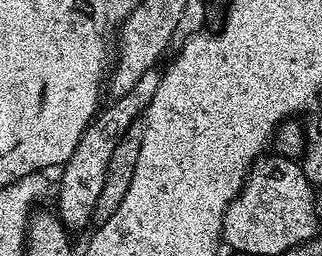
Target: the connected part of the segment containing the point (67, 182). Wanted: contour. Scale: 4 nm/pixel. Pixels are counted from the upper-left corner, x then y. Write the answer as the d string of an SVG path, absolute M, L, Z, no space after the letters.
M156 68L146 70L138 82L134 82L131 90L126 90L126 94L115 97L111 102L112 108L101 107L92 120L91 126L82 134L78 146L74 146L74 154L62 165L60 176L60 194L56 198L58 215L69 230L84 228L88 223L93 223L96 203L102 195L102 186L106 186L106 174L110 166L110 158L114 155L114 150L118 150L118 142L122 142L122 134L130 130L130 126L135 120L141 119L144 111L150 106L154 98L154 90L158 90L161 73Z

